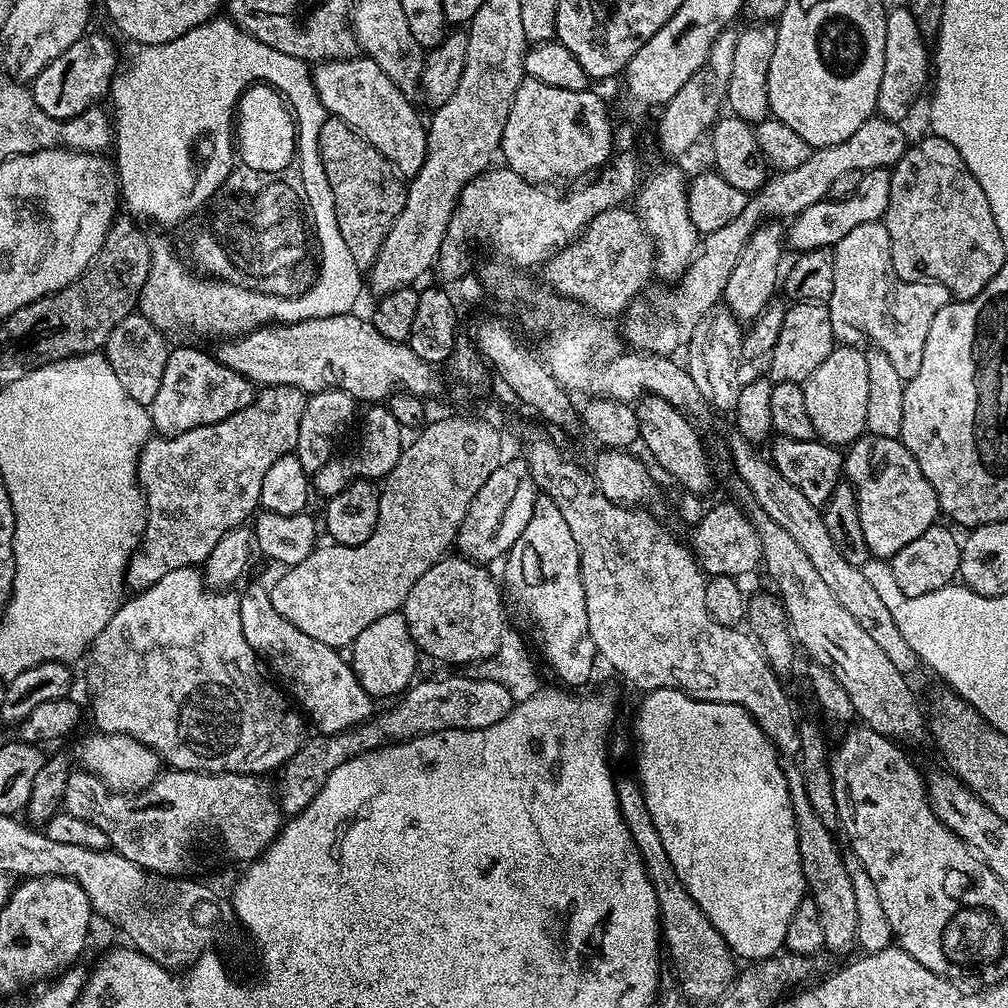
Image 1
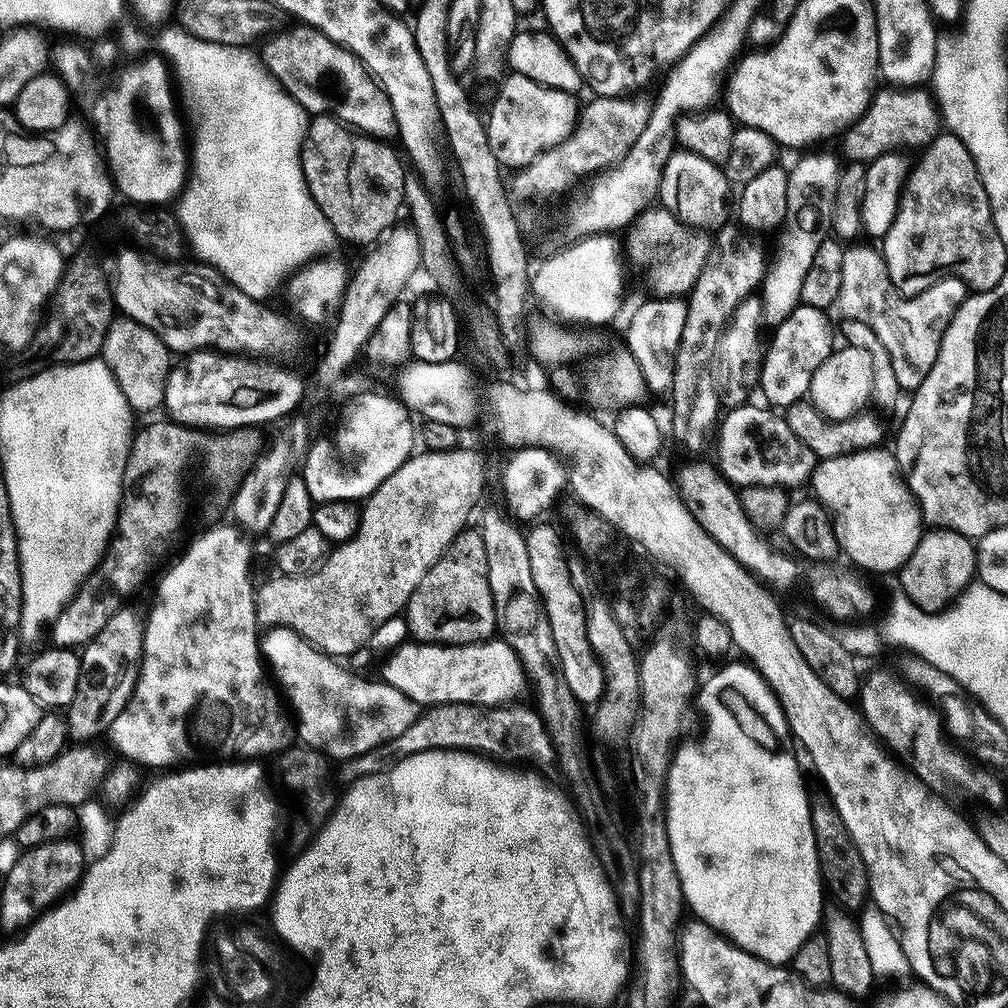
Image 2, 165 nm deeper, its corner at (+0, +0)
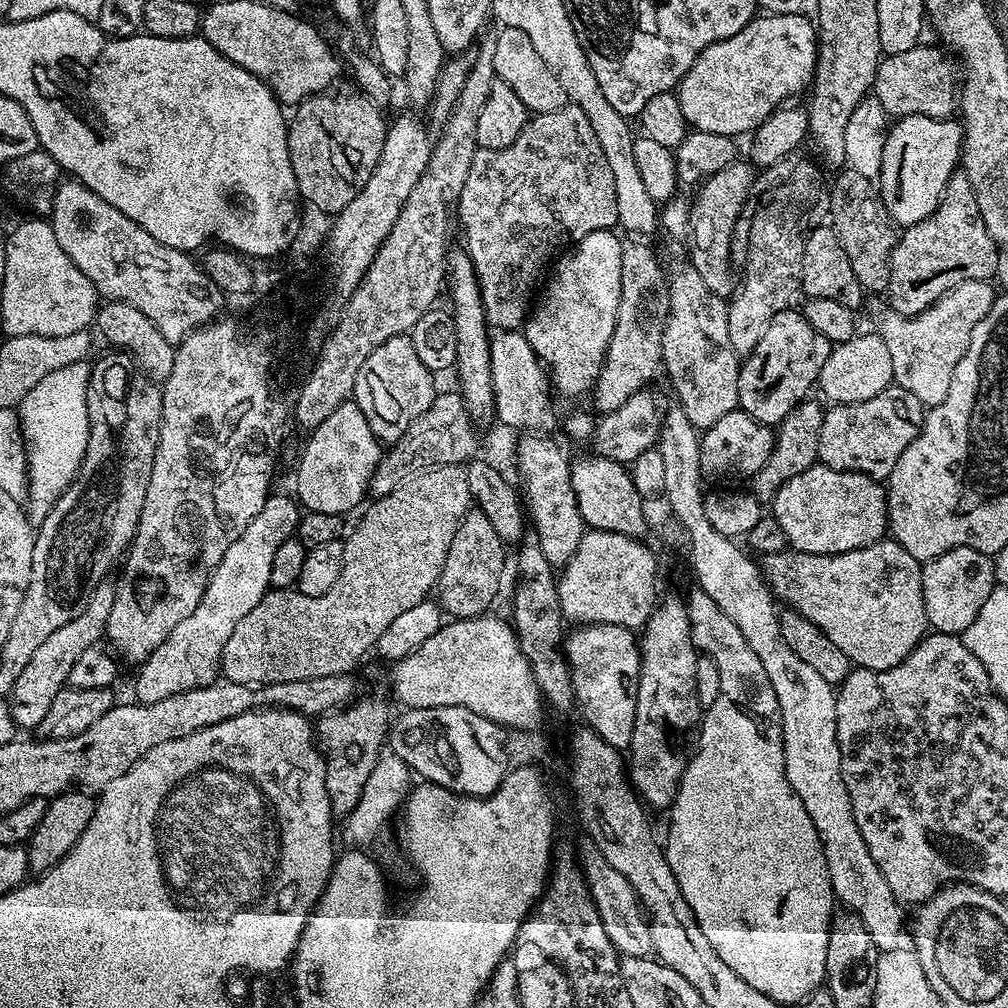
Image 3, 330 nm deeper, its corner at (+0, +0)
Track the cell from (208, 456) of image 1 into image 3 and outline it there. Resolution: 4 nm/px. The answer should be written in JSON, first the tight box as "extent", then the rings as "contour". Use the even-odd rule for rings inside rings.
{"extent":[6,578,116,730],"contour":[[[105,578],[89,594],[86,606],[82,606],[82,614],[78,618],[70,618],[66,626],[61,626],[59,630],[54,630],[38,650],[30,657],[30,662],[26,662],[22,674],[18,674],[18,682],[14,682],[10,695],[6,703],[12,720],[17,729],[34,730],[42,718],[46,718],[46,710],[50,710],[50,702],[54,702],[54,694],[58,694],[66,687],[70,666],[82,655],[82,650],[86,646],[94,646],[105,639],[108,630],[108,619],[110,618],[110,606],[114,604],[114,594],[116,593],[115,583],[111,579]]]}

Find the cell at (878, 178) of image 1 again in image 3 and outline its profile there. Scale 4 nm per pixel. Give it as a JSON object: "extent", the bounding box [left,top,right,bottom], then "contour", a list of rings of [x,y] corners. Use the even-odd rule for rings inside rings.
{"extent":[878,116,964,226],"contour":[[[901,116],[889,127],[882,170],[878,177],[880,197],[893,224],[907,226],[922,222],[944,196],[946,182],[961,163],[964,129],[955,119],[935,120],[929,116]]]}

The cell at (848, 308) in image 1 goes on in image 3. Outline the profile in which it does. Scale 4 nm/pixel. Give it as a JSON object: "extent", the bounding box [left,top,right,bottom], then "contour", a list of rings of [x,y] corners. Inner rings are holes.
{"extent":[878,280,997,406],"contour":[[[986,280],[958,282],[958,286],[942,294],[917,316],[885,311],[878,334],[886,342],[886,350],[890,350],[895,387],[910,390],[910,394],[914,394],[914,398],[926,406],[946,398],[946,390],[950,390],[950,378],[954,378],[954,366],[962,362],[962,354],[966,354],[966,346],[970,346],[970,334],[974,334],[974,326],[978,326],[978,322],[990,314],[990,306],[997,298],[997,289],[992,289],[992,286]]]}

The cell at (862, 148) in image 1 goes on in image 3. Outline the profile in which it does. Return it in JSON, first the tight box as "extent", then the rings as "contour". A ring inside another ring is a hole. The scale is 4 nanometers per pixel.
{"extent":[871,46,958,120],"contour":[[[917,46],[910,50],[902,50],[902,54],[893,56],[885,55],[877,66],[876,81],[873,82],[871,91],[889,117],[929,116],[935,120],[947,120],[953,115],[952,110],[954,112],[958,104],[958,90],[956,82],[954,86],[952,68],[948,65],[949,57],[939,47],[936,47],[937,49],[924,47]]]}

